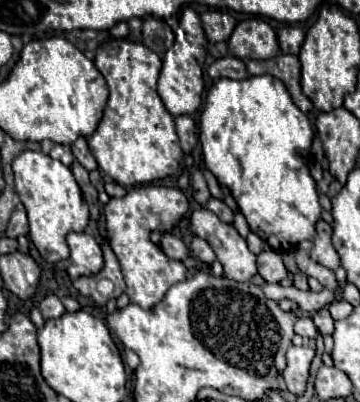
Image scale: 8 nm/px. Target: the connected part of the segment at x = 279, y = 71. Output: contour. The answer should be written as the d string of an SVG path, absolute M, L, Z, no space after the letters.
M278 54L276 58L270 58L270 60L248 60L246 68L252 76L260 76L260 74L276 76L278 80L282 80L286 84L294 104L298 104L298 108L302 112L312 110L312 102L308 100L308 96L304 96L304 92L300 88L300 60L298 60L298 56Z

